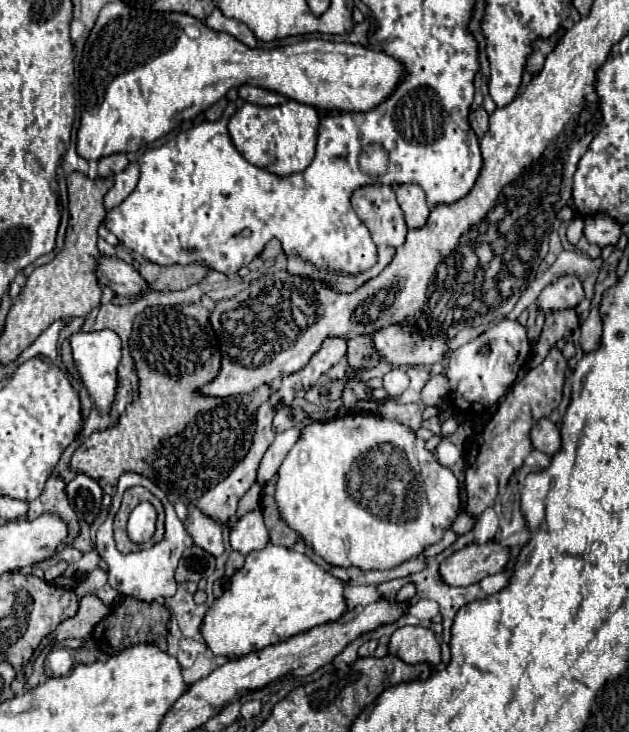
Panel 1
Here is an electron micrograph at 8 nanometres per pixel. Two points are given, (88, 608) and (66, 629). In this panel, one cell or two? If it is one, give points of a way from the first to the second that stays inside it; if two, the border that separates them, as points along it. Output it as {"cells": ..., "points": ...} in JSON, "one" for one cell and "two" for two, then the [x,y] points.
{"cells":"one","points":[[79,619]]}

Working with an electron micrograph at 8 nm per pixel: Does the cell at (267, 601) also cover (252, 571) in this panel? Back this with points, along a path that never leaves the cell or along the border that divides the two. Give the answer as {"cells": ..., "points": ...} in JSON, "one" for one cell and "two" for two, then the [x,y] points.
{"cells":"one","points":[[254,606]]}

